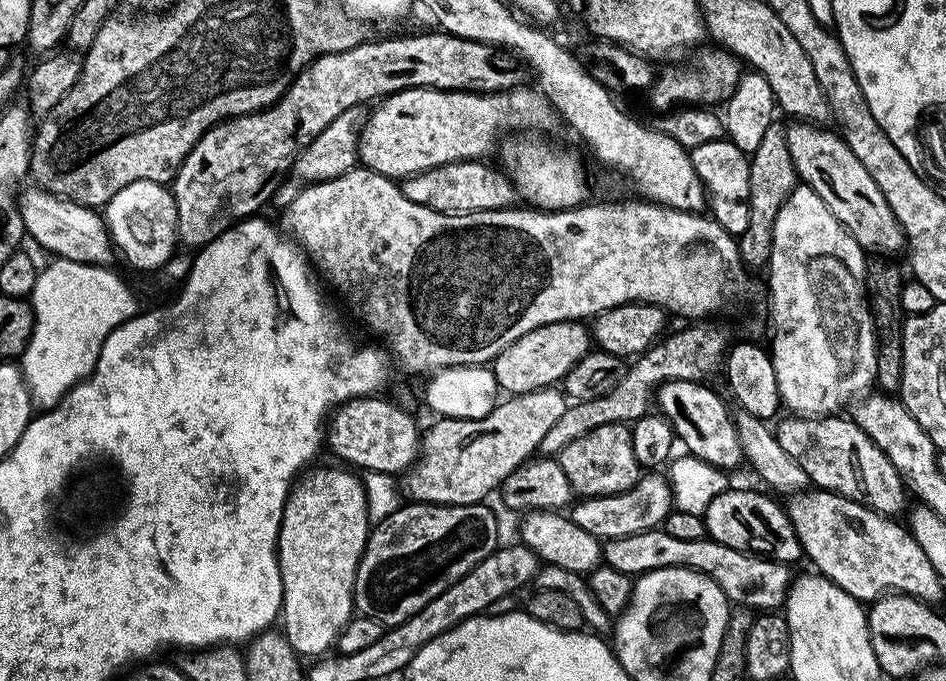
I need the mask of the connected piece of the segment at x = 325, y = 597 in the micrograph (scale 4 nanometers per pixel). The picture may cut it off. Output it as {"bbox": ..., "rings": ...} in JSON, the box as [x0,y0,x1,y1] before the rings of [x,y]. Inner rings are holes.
{"bbox":[276,467,370,658],"rings":[[[313,467],[305,471],[292,485],[276,543],[276,557],[280,563],[284,591],[280,607],[282,624],[284,620],[282,635],[288,639],[293,650],[304,658],[320,658],[331,653],[340,639],[340,631],[353,619],[352,591],[356,581],[356,567],[364,553],[370,531],[363,479],[347,467],[339,467]]]}

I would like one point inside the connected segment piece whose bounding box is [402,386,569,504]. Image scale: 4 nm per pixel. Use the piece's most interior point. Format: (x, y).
(461, 461)

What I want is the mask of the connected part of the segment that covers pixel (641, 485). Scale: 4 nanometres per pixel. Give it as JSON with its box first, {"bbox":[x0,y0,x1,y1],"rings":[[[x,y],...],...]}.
{"bbox":[570,474,674,542],"rings":[[[644,474],[640,480],[622,494],[580,498],[571,505],[570,519],[574,526],[582,526],[586,534],[601,542],[614,538],[626,538],[630,534],[642,534],[651,528],[660,528],[664,519],[674,511],[674,489],[669,477],[660,474]]]}

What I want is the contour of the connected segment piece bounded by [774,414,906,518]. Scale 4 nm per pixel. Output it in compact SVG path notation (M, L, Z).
M840 414L789 415L788 420L781 419L775 425L774 431L786 454L790 454L790 458L794 458L794 462L798 462L802 470L806 470L809 481L817 489L836 492L854 502L865 504L866 507L884 516L899 517L901 515L899 512L905 511L904 479L898 474L890 458L886 458L882 449L856 425L855 420L851 418L843 420L842 417Z

